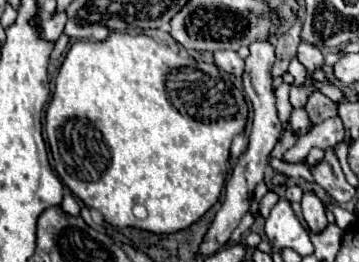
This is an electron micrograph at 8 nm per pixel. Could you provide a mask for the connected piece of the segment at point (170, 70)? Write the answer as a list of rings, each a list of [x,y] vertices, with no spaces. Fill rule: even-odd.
[[[111,32],[107,36],[107,40],[103,40],[103,42],[77,40],[69,48],[69,52],[59,68],[59,74],[55,80],[55,94],[53,94],[47,114],[45,114],[45,130],[47,130],[55,170],[59,174],[61,182],[65,186],[69,186],[69,190],[77,198],[81,198],[85,206],[97,208],[103,214],[105,222],[109,222],[115,228],[141,228],[141,230],[149,230],[155,234],[167,234],[167,232],[177,232],[177,230],[191,226],[219,200],[223,186],[225,186],[225,162],[229,158],[231,140],[235,134],[243,132],[245,122],[247,122],[247,112],[249,110],[247,110],[243,94],[237,88],[229,88],[223,82],[223,78],[215,66],[205,64],[205,72],[203,72],[193,58],[179,56],[169,46],[153,40],[151,36]],[[133,204],[143,204],[147,208],[145,220],[139,220],[133,216]]]

